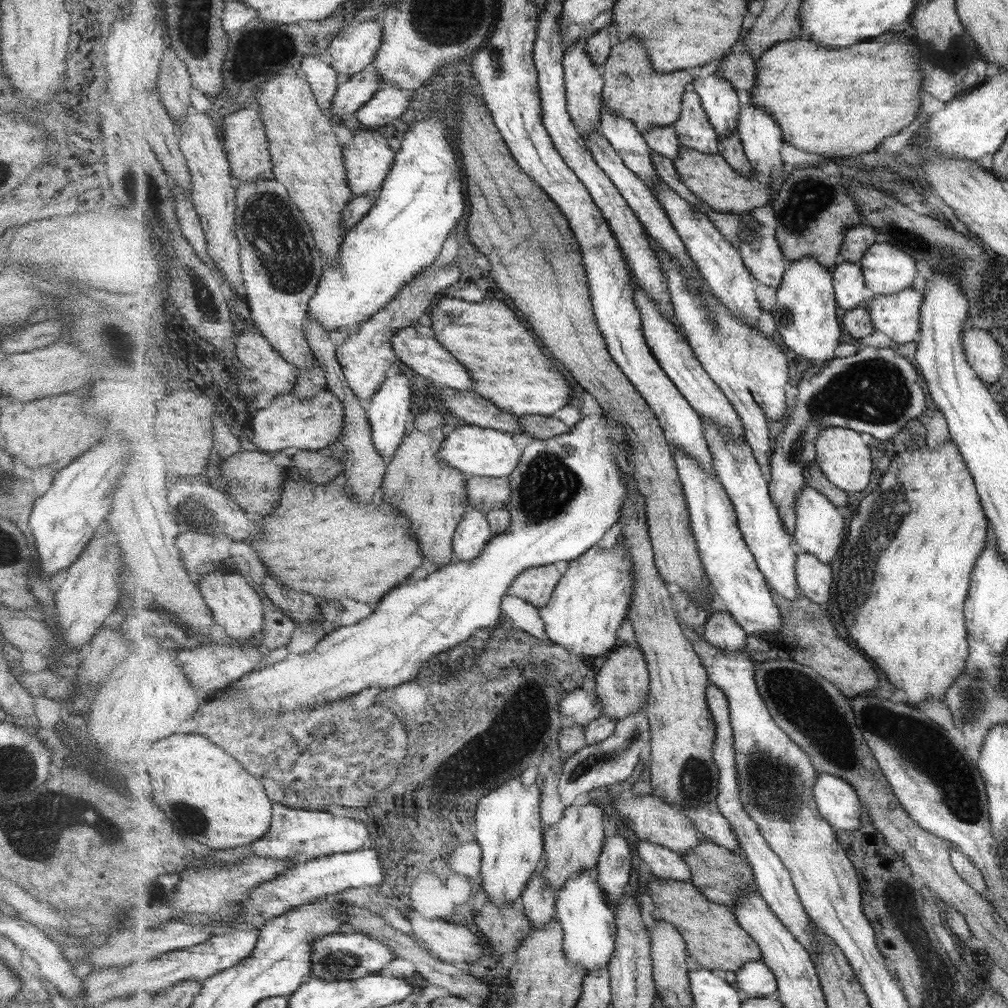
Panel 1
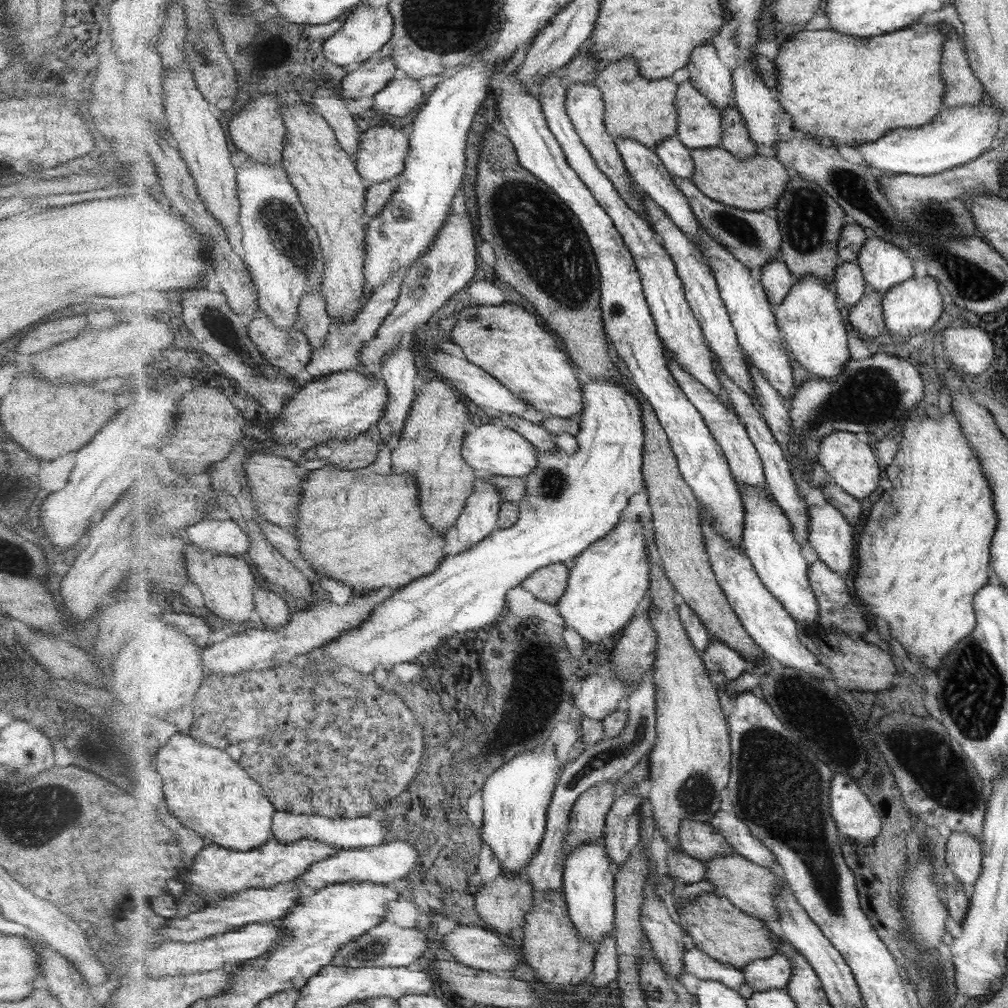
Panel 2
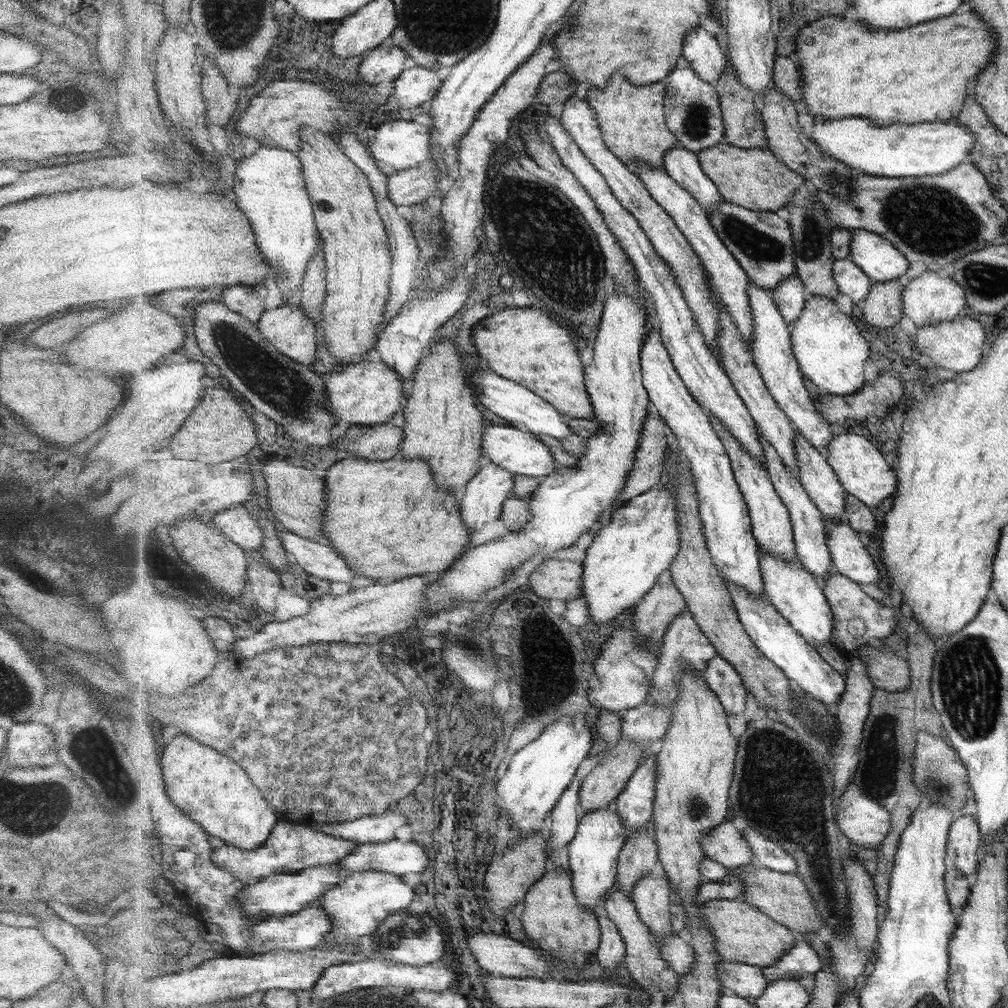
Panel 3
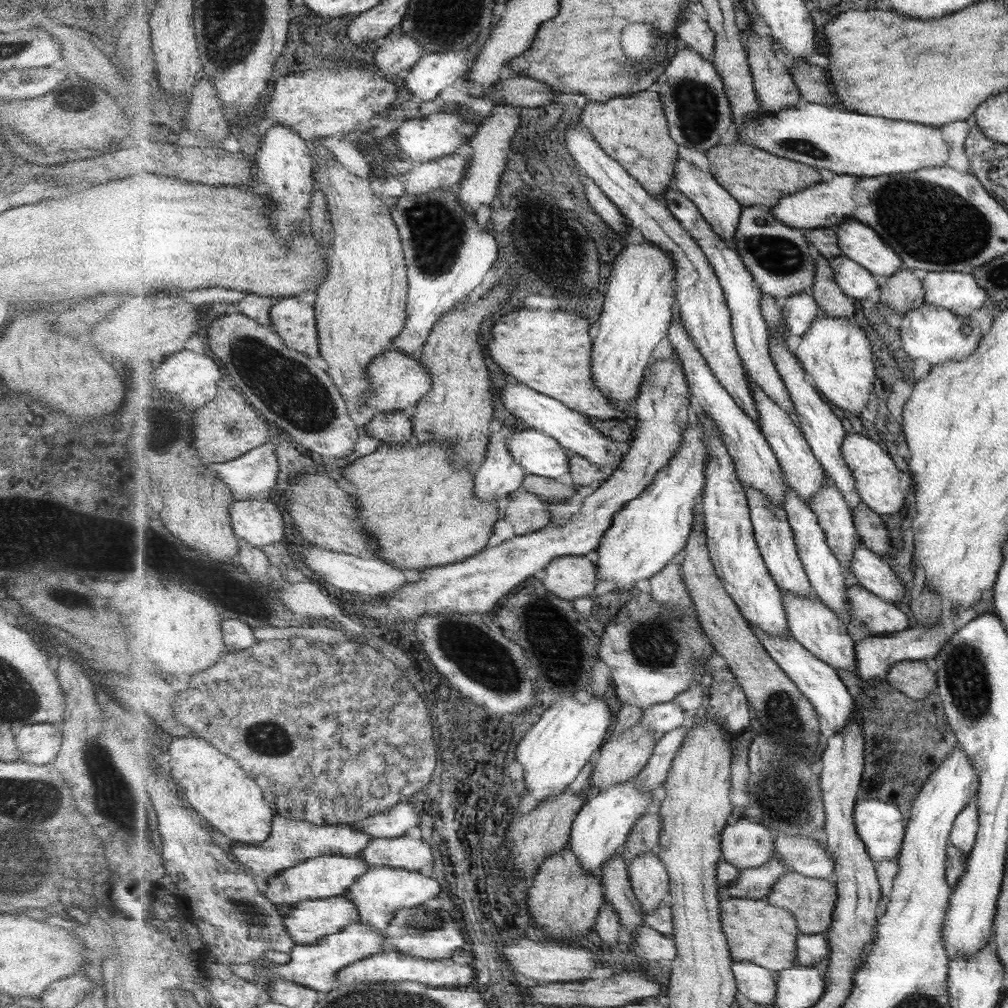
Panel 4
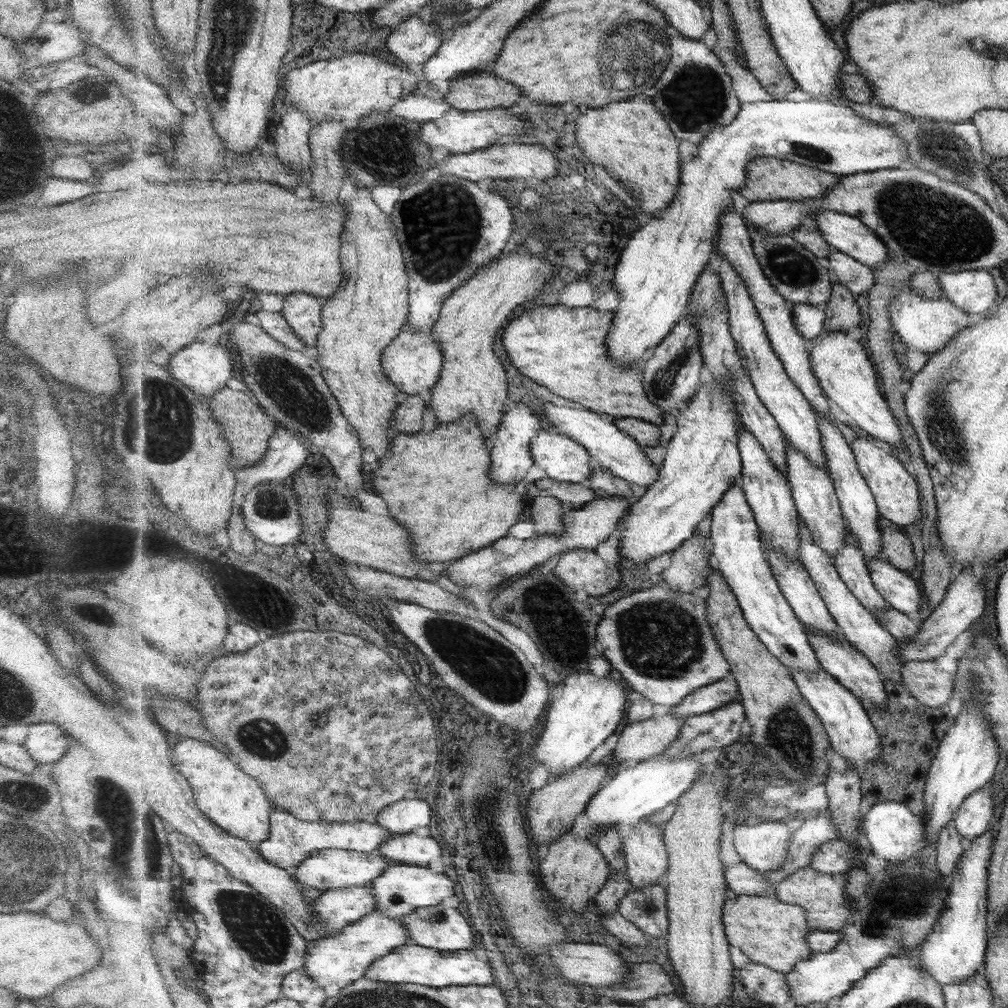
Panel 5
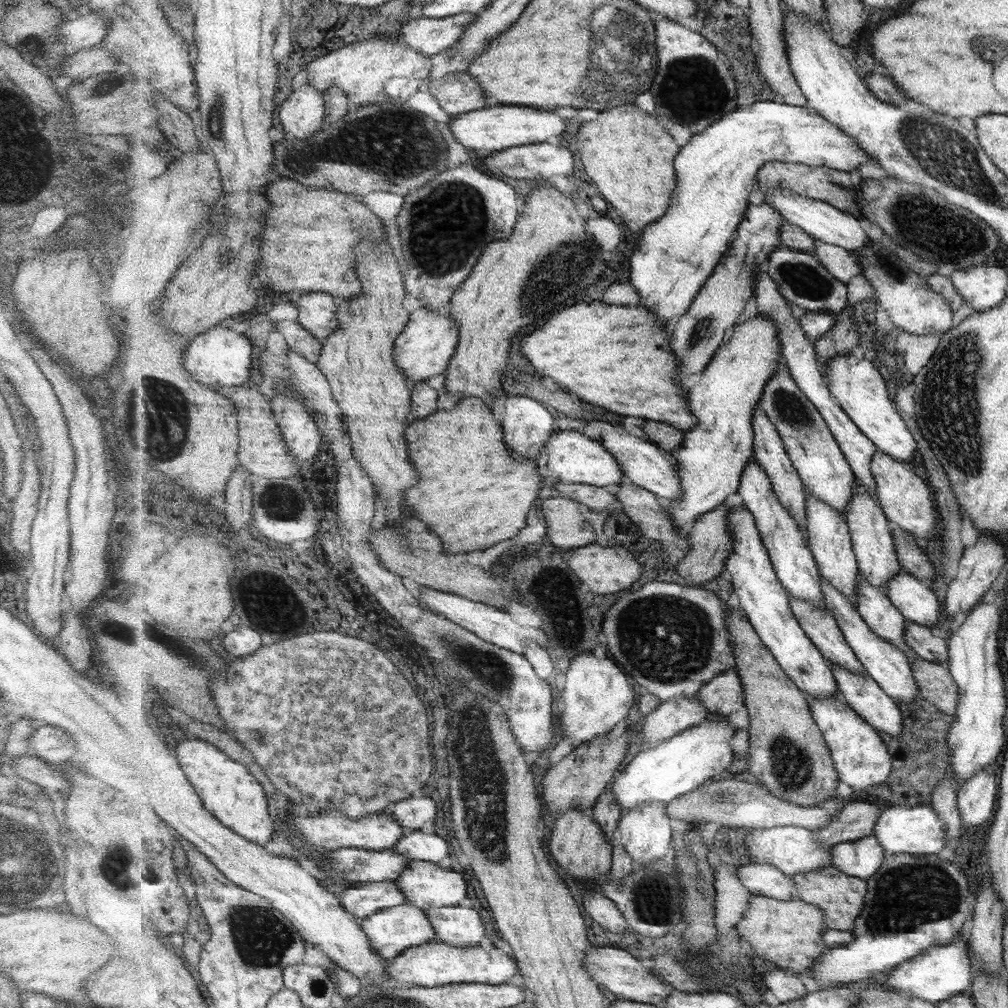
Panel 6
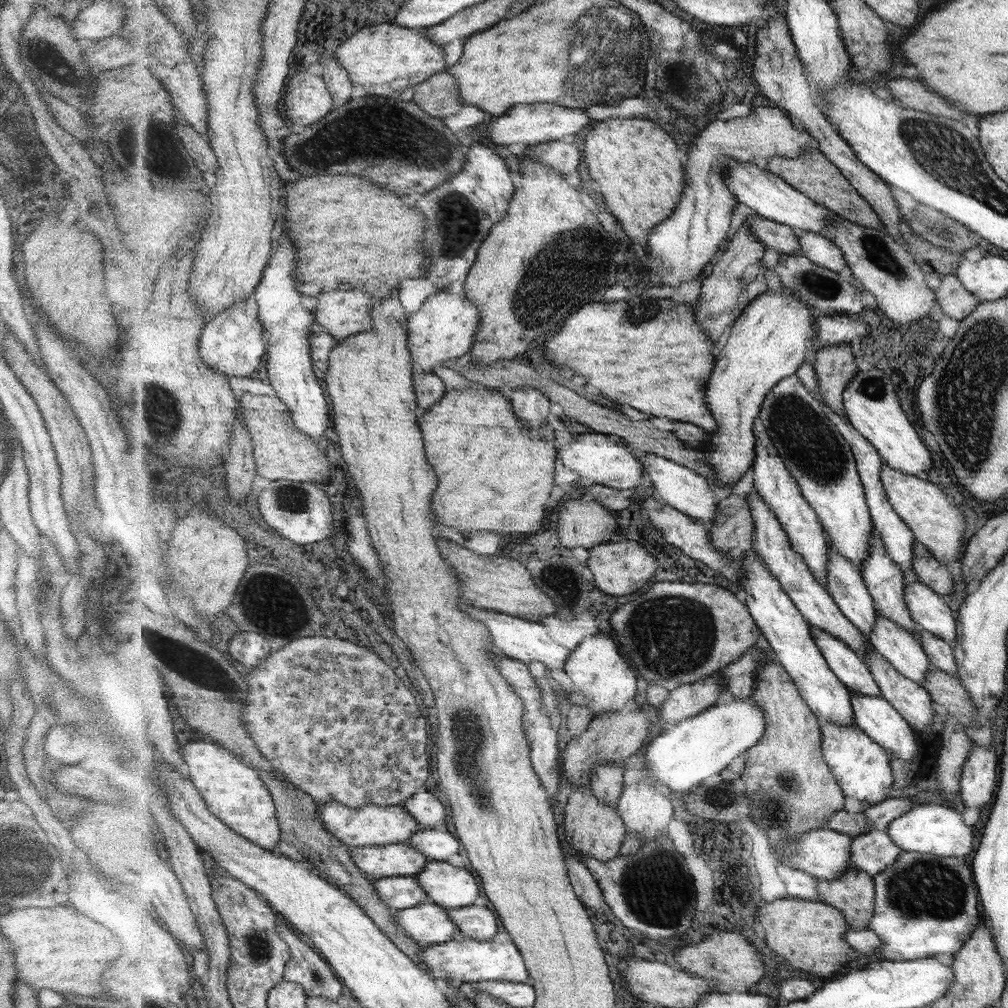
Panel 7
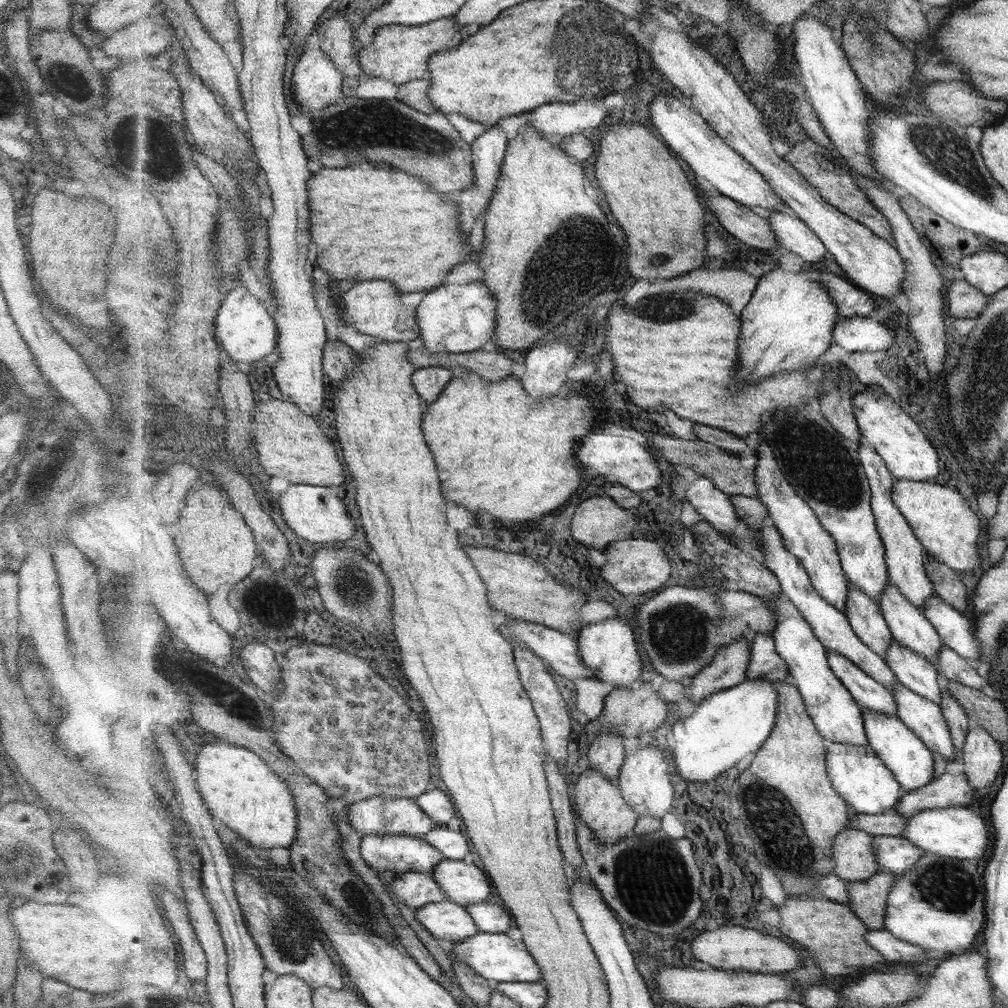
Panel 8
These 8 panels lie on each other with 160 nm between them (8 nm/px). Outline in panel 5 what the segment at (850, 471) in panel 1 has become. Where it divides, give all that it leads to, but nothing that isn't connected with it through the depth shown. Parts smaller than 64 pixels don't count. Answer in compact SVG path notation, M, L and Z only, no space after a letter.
M854 437L851 444L859 470L875 495L880 516L902 528L908 524L919 525L922 518L920 483L911 476L911 472L907 472L897 454L881 450L879 446L873 444L873 441L869 442L865 438Z

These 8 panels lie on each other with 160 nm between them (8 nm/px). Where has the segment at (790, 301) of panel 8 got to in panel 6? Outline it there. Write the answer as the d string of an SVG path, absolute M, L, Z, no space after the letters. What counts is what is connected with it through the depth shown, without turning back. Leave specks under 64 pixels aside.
M752 312L734 327L733 338L717 349L716 356L702 372L700 380L688 390L689 410L697 417L697 426L683 433L683 446L675 450L678 475L681 479L682 497L680 501L666 501L668 514L678 528L688 529L702 514L722 506L741 486L742 474L754 457L754 410L759 407L765 385L775 374L782 360L780 338L775 323L768 316Z

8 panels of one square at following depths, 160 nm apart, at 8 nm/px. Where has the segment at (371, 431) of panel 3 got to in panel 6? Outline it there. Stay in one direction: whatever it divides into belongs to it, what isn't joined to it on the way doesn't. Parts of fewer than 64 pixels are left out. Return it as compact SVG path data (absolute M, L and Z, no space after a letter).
M427 382L413 384L413 421L405 438L409 445L408 453L419 470L421 480L413 488L405 489L406 505L415 512L415 518L429 526L429 531L443 539L445 550L451 555L487 550L505 539L515 538L527 526L527 518L541 501L538 493L543 476L539 474L537 458L519 461L515 455L511 456L513 453L504 441L502 424L495 420L495 414L480 398L474 395L464 398L455 403L451 411L437 411L437 400L439 392Z

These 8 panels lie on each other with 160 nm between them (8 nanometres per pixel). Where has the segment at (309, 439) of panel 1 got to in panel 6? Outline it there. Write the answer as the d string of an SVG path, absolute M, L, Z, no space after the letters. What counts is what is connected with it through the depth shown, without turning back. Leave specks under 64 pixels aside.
M421 307L410 314L409 324L397 337L394 361L411 384L439 376L446 372L450 358L457 350L459 331L458 322L447 311L433 313L431 309Z

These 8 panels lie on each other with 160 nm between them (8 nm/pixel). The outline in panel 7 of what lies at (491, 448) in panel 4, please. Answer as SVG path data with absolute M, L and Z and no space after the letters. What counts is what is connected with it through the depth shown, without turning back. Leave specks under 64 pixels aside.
M515 388L505 392L513 405L514 413L529 428L549 422L551 399L538 388Z

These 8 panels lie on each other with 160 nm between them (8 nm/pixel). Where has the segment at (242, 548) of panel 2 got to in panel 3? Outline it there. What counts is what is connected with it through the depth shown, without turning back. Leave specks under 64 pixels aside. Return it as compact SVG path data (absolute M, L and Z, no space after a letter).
M244 505L233 510L223 510L217 513L210 525L226 534L235 544L248 550L259 550L262 547L265 533L260 522Z

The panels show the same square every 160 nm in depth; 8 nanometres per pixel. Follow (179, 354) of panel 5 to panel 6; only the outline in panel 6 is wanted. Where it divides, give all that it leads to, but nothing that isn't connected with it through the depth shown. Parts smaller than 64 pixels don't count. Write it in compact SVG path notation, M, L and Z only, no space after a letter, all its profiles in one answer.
M217 325L207 332L197 335L186 346L185 368L199 382L222 390L227 387L241 387L248 383L253 368L253 344L247 339L245 333L235 333Z

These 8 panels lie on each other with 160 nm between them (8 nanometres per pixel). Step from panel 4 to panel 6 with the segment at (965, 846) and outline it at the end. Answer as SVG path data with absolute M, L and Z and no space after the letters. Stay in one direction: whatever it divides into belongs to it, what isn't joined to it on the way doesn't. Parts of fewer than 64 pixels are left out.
M989 766L962 784L958 793L958 807L965 827L983 826L993 818L999 790L997 778Z

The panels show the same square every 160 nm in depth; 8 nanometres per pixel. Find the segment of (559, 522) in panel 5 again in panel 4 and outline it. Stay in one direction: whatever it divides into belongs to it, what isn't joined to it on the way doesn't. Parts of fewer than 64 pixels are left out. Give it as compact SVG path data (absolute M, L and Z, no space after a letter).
M529 491L512 494L505 518L512 522L519 535L541 531L551 522L550 503Z

